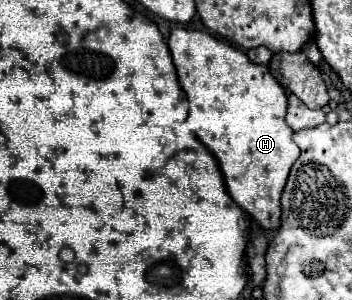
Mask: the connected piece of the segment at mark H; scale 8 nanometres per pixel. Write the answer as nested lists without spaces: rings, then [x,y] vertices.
[[[174,28],[168,48],[178,72],[178,82],[190,102],[188,128],[210,148],[224,174],[232,200],[270,230],[280,226],[280,194],[288,172],[300,154],[292,140],[294,130],[286,124],[288,96],[270,74],[268,66],[258,66],[232,44],[208,32]]]

